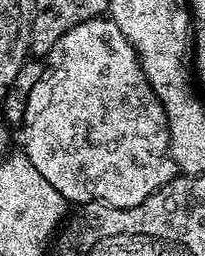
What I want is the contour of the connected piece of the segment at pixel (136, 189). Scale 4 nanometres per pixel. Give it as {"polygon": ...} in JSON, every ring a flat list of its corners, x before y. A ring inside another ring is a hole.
{"polygon":[[99,18,97,20,85,20,72,26,55,44,50,45,48,59,50,59,50,64,48,60,48,67,43,71,40,82,36,82,28,94,28,106,24,110,24,118,20,125,22,148,26,151,23,152,25,159,29,160,30,165,36,170,40,170,40,174,44,174,44,178,48,178,51,186,56,186,58,193,67,202,74,206,97,202,109,204,111,208,131,208,132,206,140,206,140,202,144,202,153,192,160,190,160,186,164,186,174,179,176,165,170,156,170,131,166,121,166,111,158,100,157,94,152,90,142,65,138,62,137,50,130,45,128,38,124,38,124,34,120,34,120,26,116,26,114,20]]}

